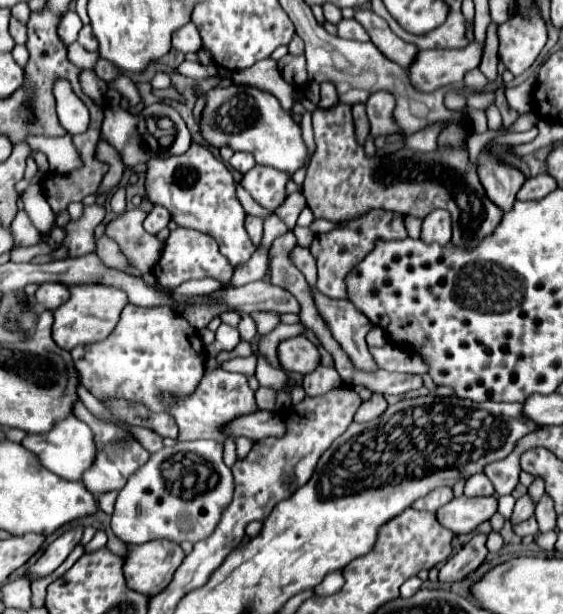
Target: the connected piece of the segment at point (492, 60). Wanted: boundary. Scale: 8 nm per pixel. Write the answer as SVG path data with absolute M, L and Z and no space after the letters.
M491 23L487 29L487 41L485 41L485 51L483 51L483 59L479 69L483 71L483 75L489 79L489 83L493 83L499 73L497 73L497 47L499 47L499 39L497 39L497 25Z

